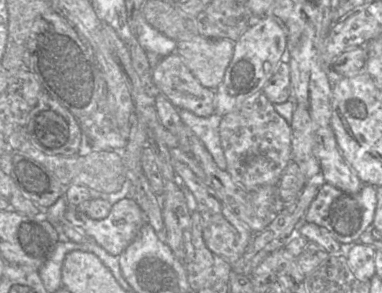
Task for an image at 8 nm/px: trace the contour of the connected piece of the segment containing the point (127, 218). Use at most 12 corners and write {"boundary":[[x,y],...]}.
{"boundary":[[130,198],[102,220],[68,207],[64,225],[85,233],[116,257],[146,224]]}

